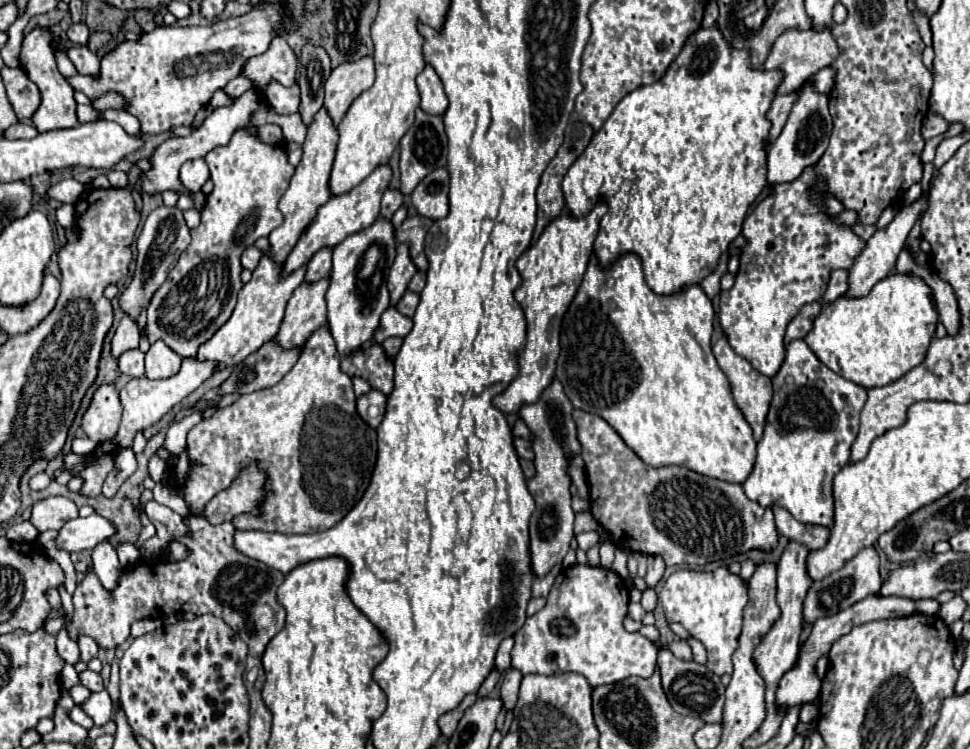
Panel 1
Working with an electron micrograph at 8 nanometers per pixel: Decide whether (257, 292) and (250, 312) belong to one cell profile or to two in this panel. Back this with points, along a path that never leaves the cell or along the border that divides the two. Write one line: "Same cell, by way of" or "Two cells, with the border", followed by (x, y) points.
Same cell, by way of (255, 303)

